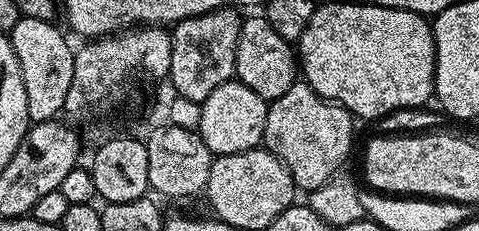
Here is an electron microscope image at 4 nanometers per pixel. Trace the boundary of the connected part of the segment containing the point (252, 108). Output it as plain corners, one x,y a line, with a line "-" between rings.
237,78
229,79
224,85
216,85
212,93
197,108
198,135
208,145
211,156
244,153
263,146
264,121
268,121
269,102
260,97
260,93
252,93
248,85
239,83

